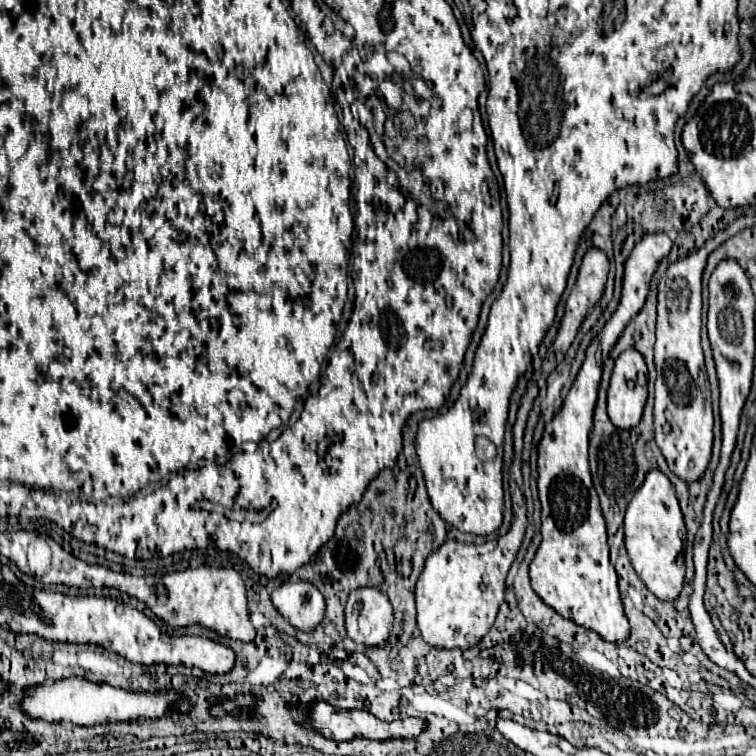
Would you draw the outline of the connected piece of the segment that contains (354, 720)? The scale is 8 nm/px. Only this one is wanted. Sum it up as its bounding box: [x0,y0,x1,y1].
[311,702,425,740]

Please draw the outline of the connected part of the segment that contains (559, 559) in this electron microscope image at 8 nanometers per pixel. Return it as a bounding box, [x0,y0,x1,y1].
[529,346,629,642]

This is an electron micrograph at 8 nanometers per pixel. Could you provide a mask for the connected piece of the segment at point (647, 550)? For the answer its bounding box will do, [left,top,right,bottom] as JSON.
[625,468,685,600]

